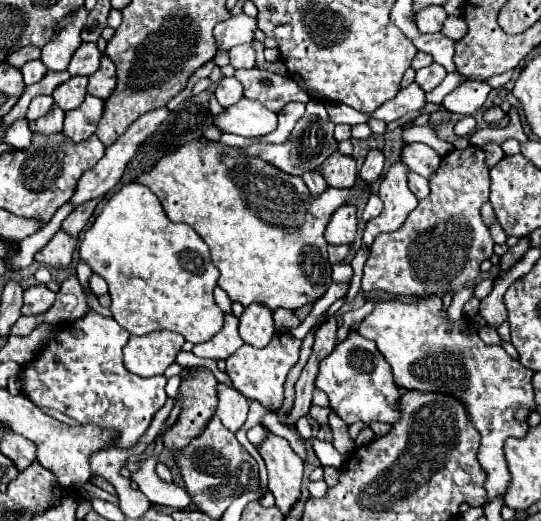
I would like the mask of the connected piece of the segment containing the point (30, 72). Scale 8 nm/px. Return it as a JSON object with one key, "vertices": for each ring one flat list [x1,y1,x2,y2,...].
{"vertices":[[30,60,20,72,24,76,26,86,30,86,30,84,34,84,34,82,38,82,38,80,42,80,46,76,46,66,40,60]]}

